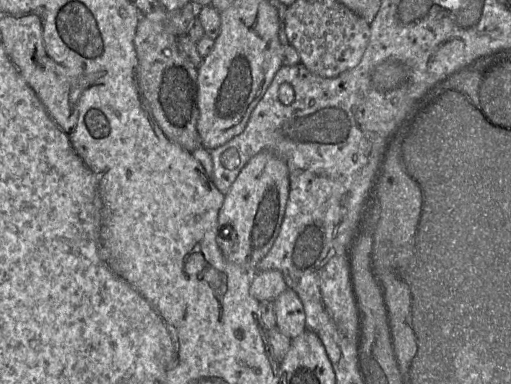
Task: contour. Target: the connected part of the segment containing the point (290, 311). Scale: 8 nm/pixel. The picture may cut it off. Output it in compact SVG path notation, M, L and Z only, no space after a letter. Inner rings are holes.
M287 288L274 300L276 327L290 339L306 331L305 311L295 291Z

